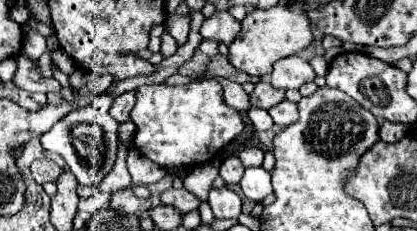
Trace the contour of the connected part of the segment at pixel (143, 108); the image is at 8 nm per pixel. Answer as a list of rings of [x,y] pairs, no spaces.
[[[215,79],[187,85],[141,85],[135,89],[137,103],[131,121],[137,125],[133,145],[159,167],[191,167],[201,163],[201,147],[211,155],[243,133],[241,113],[223,101],[223,89]]]

